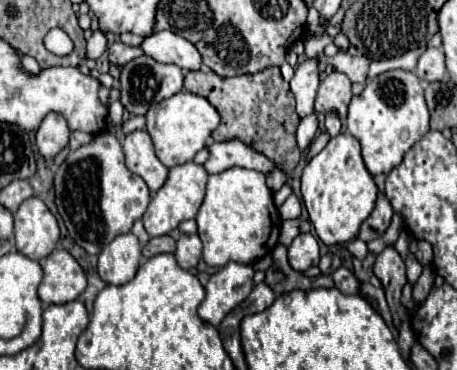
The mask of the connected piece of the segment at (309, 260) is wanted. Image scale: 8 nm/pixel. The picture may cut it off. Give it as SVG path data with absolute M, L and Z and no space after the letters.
M299 234L289 246L289 264L293 270L307 270L319 264L319 244L313 234Z

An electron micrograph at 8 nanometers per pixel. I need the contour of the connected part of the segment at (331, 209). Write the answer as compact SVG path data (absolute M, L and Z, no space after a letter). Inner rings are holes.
M339 134L331 138L329 144L307 162L301 176L301 192L309 220L315 226L317 236L327 246L353 240L359 232L359 226L375 208L379 194L373 176L363 164L359 142L351 134Z

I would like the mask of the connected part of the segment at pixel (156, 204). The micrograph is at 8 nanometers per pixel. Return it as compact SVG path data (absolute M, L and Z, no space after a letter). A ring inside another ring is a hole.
M187 162L181 166L175 166L169 170L169 176L165 184L155 192L155 198L151 200L147 212L145 212L145 230L149 236L163 236L175 230L183 220L195 218L207 186L207 170L201 164Z

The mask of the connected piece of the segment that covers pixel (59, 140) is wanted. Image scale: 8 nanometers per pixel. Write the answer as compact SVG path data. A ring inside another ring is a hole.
M47 114L37 130L37 150L45 160L55 158L69 144L69 126L61 114Z

